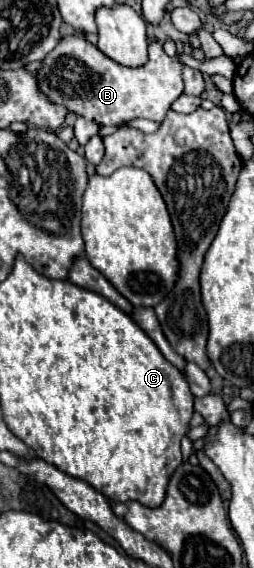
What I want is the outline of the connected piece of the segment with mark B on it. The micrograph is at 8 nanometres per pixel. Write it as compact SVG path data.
M80 35L62 37L54 51L44 57L42 69L36 71L40 89L68 111L102 125L122 125L132 117L164 121L170 105L182 95L182 63L168 57L160 43L150 43L148 63L142 67L124 67L106 57L98 47Z

